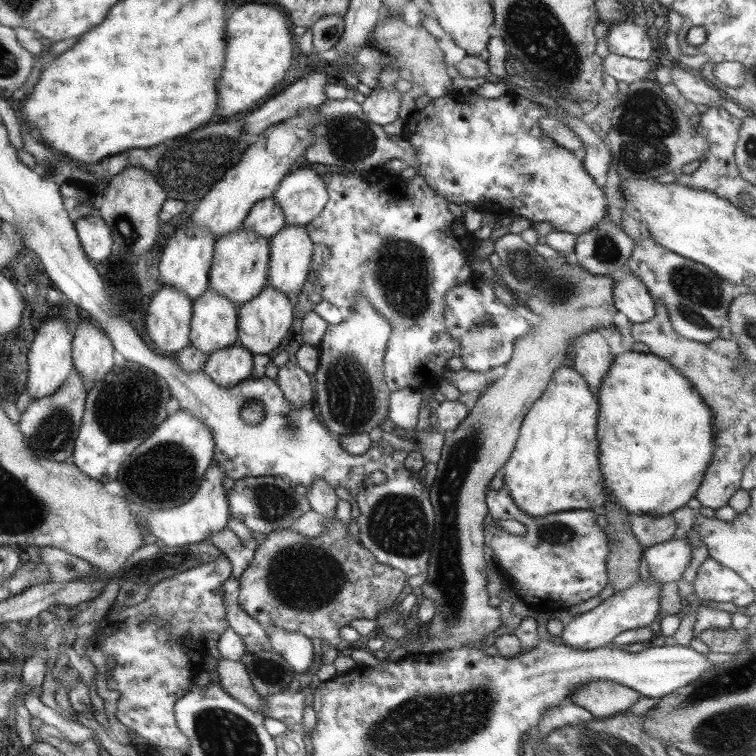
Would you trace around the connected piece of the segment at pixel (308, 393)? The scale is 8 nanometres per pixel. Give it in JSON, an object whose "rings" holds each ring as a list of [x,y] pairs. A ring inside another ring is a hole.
{"rings":[[[286,363],[278,370],[273,370],[273,380],[292,408],[312,403],[314,391],[311,376],[295,364]]]}

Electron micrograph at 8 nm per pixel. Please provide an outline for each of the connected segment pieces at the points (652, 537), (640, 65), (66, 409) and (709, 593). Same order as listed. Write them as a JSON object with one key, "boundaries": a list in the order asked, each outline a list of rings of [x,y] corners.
{"boundaries":[[[[629,514],[628,520],[633,536],[643,549],[671,540],[673,533],[675,533],[675,527],[677,527],[670,514],[651,516]]],[[[609,53],[602,59],[602,67],[605,74],[614,78],[616,82],[629,84],[646,78],[646,73],[649,71],[649,59],[635,60]]],[[[73,370],[53,395],[33,401],[27,406],[16,425],[22,434],[25,446],[31,453],[39,458],[44,457],[57,462],[64,461],[71,454],[78,435],[77,429],[80,427],[87,390],[87,386],[83,385],[81,378],[78,378],[78,373]]],[[[709,556],[698,567],[692,585],[693,594],[702,602],[731,602],[746,607],[754,601],[753,589]]]]}

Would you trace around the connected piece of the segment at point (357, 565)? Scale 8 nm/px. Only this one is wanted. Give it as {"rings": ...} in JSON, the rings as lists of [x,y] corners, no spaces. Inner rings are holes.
{"rings":[[[335,517],[333,518],[331,528],[322,530],[321,534],[317,534],[315,538],[301,536],[301,534],[293,532],[290,527],[285,528],[282,531],[268,533],[261,544],[257,544],[255,550],[252,552],[251,558],[252,559],[249,561],[249,564],[247,564],[245,570],[243,570],[241,576],[238,578],[239,591],[237,604],[239,604],[239,608],[241,608],[241,610],[245,610],[245,614],[247,614],[250,618],[253,618],[264,628],[275,626],[276,628],[289,630],[289,632],[301,632],[301,634],[304,634],[309,638],[320,638],[320,640],[324,643],[324,648],[331,654],[339,652],[339,650],[345,646],[345,642],[339,637],[339,629],[349,624],[349,621],[352,621],[353,619],[375,620],[381,610],[389,608],[393,600],[399,596],[399,592],[401,592],[401,588],[403,588],[407,578],[401,571],[379,564],[379,562],[375,560],[375,556],[373,556],[369,550],[365,550],[359,542],[355,542],[351,536],[349,536],[347,526],[339,522],[339,520]]]}

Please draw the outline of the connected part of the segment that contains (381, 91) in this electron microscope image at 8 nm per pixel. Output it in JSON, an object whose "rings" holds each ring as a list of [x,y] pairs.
{"rings":[[[393,85],[386,88],[375,87],[371,89],[368,96],[360,104],[365,116],[380,127],[384,124],[391,124],[399,112],[400,93],[395,91]]]}

